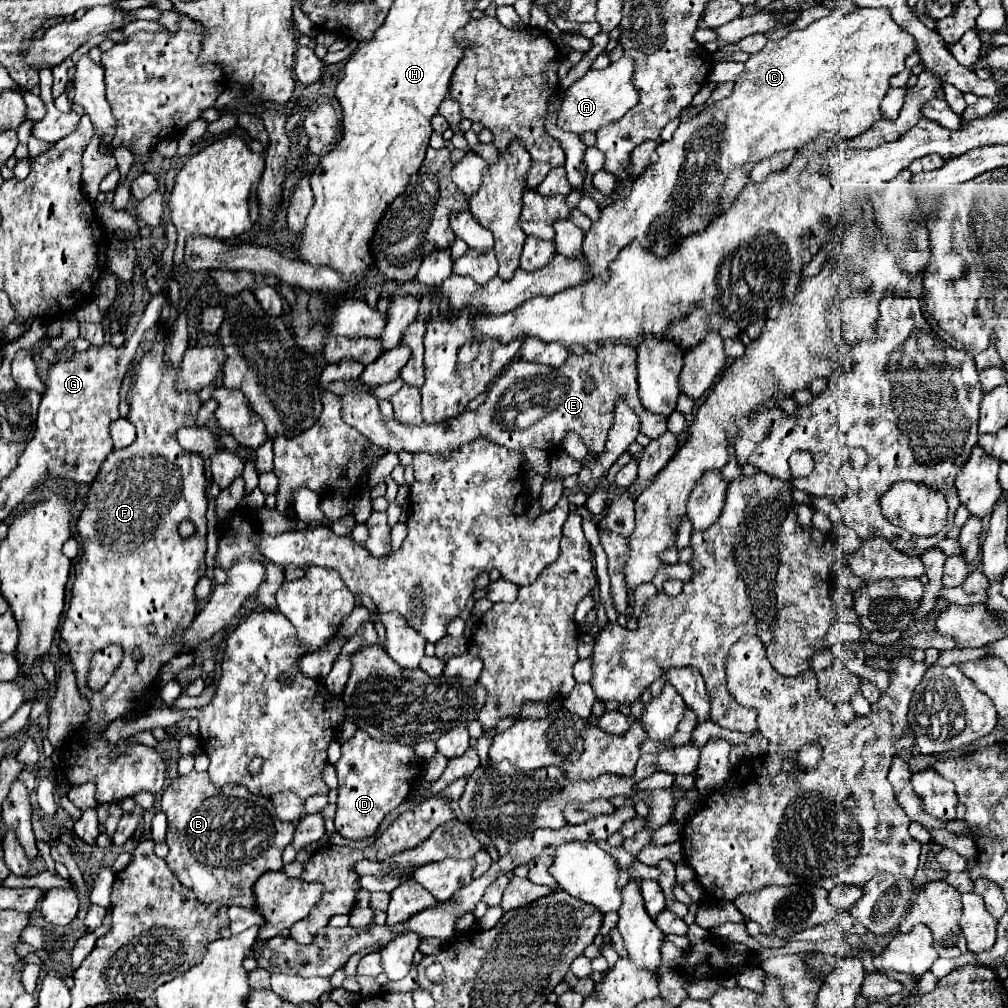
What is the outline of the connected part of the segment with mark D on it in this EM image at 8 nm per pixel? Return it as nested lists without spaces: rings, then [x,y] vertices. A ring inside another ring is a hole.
[[[361,729],[341,745],[341,751],[343,755],[337,763],[339,801],[335,831],[345,839],[367,839],[377,831],[385,815],[397,809],[411,795],[415,785],[413,781],[421,771],[421,763],[413,747],[371,739]]]

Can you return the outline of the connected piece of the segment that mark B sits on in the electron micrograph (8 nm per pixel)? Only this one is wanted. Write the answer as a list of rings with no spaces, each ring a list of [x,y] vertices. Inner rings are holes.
[[[191,771],[183,777],[177,777],[163,793],[163,813],[167,815],[167,865],[179,883],[191,889],[201,903],[221,903],[225,907],[239,905],[253,911],[255,895],[253,883],[267,871],[281,871],[283,849],[291,843],[295,825],[283,823],[273,813],[273,803],[267,797],[253,795],[241,785],[213,787],[207,773]]]

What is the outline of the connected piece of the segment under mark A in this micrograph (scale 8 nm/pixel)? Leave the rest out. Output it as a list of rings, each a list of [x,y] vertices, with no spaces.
[[[621,57],[617,63],[611,63],[603,71],[589,69],[563,93],[563,105],[557,113],[557,125],[563,131],[581,135],[581,133],[597,133],[601,127],[621,119],[639,101],[637,89],[633,85],[633,71],[635,65],[633,59],[629,57]]]

